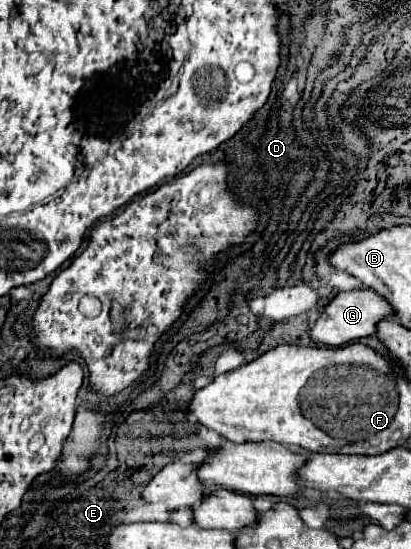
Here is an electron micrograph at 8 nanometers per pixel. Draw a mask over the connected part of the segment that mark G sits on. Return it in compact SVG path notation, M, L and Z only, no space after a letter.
M357 288L357 290L349 290L349 292L337 292L327 306L323 306L319 318L313 322L313 326L309 328L309 336L313 342L321 342L327 346L341 346L349 340L357 340L369 334L375 334L375 324L385 318L391 316L391 306L377 296L373 290L367 288Z

